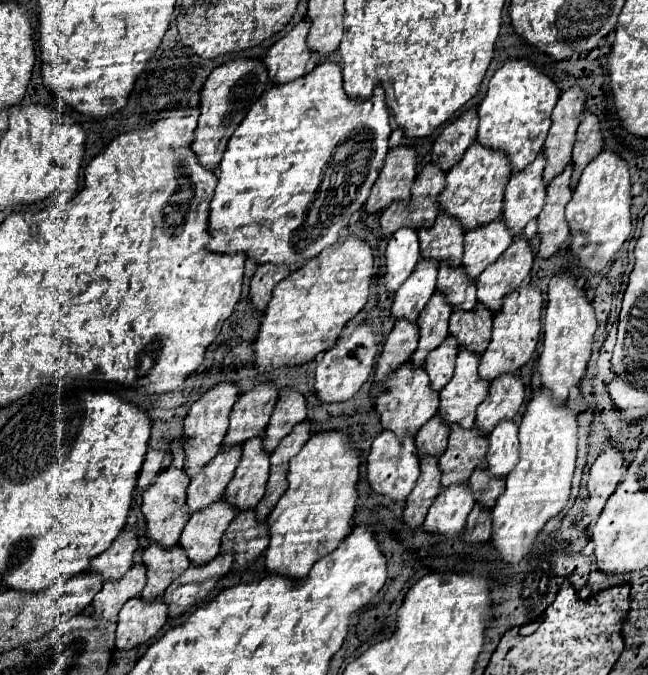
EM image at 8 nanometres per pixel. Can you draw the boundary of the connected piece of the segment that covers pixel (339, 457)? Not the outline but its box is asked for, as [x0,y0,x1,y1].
[265,430,361,578]

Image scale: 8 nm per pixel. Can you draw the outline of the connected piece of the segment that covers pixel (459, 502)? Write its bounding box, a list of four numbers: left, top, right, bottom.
[423,482,475,536]

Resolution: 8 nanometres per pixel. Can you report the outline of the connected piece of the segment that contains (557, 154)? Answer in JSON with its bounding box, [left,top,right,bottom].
[543,86,587,184]

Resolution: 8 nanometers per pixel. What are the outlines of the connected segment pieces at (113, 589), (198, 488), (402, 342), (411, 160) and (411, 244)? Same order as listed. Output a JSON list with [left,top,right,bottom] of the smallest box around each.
[[93,562,147,620],[187,446,241,512],[375,318,419,384],[365,146,417,212],[385,226,421,292]]

